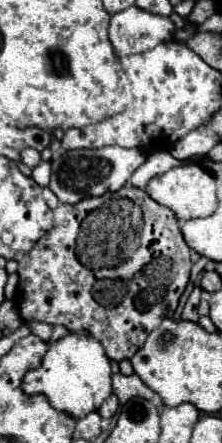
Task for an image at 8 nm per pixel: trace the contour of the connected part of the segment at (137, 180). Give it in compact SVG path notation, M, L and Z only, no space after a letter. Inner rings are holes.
M164 150L162 152L152 152L148 156L148 160L134 172L134 176L130 178L130 184L144 190L146 184L150 182L150 178L154 178L154 176L158 176L158 174L162 174L162 172L174 168L174 166L180 166L180 164L184 164L184 162L172 158L170 152L164 152Z

